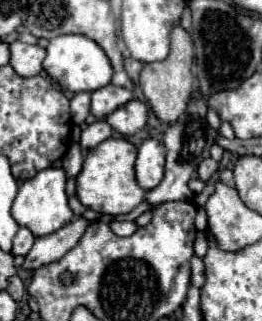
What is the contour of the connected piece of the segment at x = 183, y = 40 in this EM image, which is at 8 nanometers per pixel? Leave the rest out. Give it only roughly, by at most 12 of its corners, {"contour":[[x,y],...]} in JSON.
{"contour":[[181,24],[171,52],[145,64],[141,86],[157,118],[173,124],[195,88],[195,46]]}

